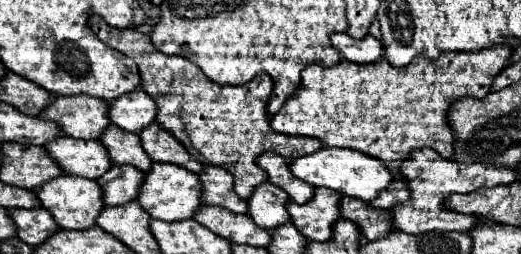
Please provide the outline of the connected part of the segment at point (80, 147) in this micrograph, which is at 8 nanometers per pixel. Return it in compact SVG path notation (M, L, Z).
M62 135L60 139L44 147L70 175L98 179L114 165L112 159L108 157L108 149L104 149L100 141L80 141Z

